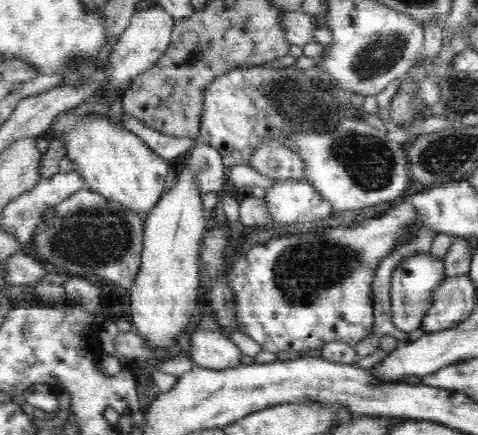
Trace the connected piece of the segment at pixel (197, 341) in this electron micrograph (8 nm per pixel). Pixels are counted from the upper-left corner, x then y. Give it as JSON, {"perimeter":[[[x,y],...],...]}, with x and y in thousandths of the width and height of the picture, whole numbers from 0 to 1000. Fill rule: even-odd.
{"perimeter":[[[431,756],[397,763],[391,779],[391,807],[412,841],[435,848],[485,848],[506,839],[506,807],[481,779],[464,772],[460,759],[435,761]]]}

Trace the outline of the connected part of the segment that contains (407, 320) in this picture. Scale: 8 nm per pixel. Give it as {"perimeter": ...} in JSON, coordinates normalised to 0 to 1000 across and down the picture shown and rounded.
{"perimeter":[[[870,582],[833,605],[818,630],[816,685],[824,749],[845,763],[862,763],[883,745],[891,717],[904,703],[906,676],[933,639],[929,600],[895,582]]]}

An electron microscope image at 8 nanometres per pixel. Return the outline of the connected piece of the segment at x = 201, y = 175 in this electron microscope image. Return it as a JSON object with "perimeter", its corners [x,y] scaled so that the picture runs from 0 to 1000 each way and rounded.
{"perimeter":[[[418,313],[406,320],[418,320],[418,324],[414,324],[397,347],[400,361],[393,382],[400,382],[400,391],[404,391],[402,402],[406,402],[406,411],[410,411],[414,430],[418,430],[418,439],[425,444],[454,441],[458,448],[469,448],[471,439],[467,437],[467,423],[471,421],[473,389],[462,354],[423,322]]]}

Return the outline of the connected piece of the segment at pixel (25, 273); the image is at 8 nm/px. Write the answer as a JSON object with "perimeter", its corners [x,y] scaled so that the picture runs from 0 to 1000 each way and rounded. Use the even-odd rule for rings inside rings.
{"perimeter":[[[48,579],[29,584],[25,593],[17,593],[13,602],[13,634],[8,641],[25,655],[77,655],[92,632],[98,628],[90,607],[79,598],[71,598],[65,589],[52,586]]]}

